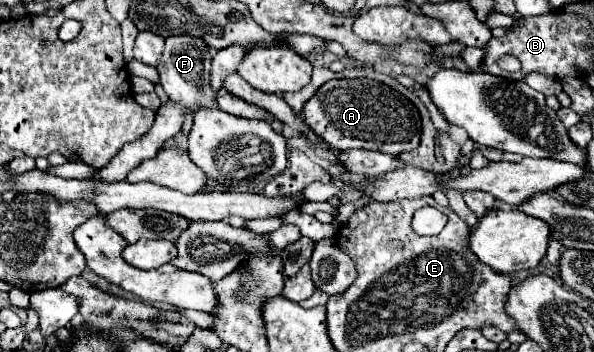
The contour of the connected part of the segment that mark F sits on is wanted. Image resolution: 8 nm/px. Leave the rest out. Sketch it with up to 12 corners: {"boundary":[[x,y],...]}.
{"boundary":[[191,35],[165,39],[157,71],[185,111],[217,107],[209,79],[213,51]]}

